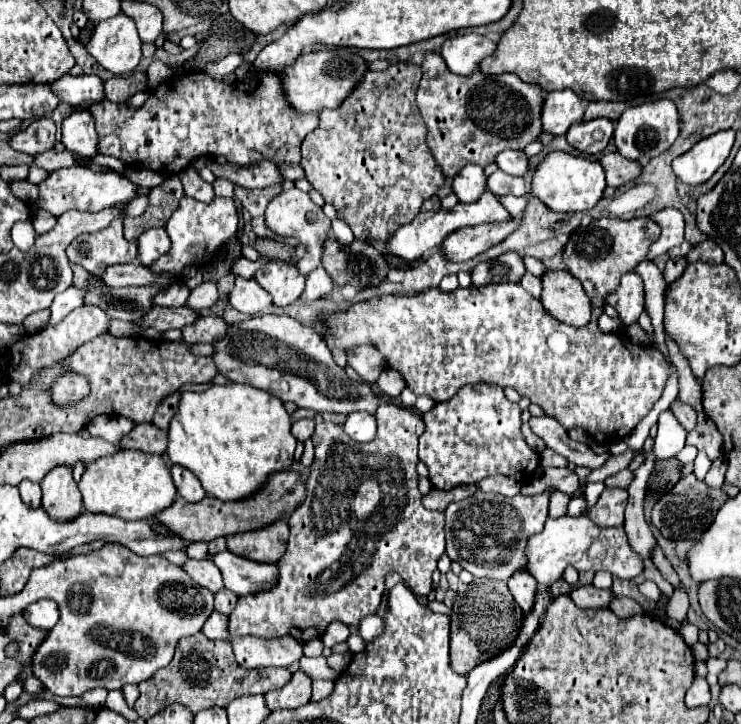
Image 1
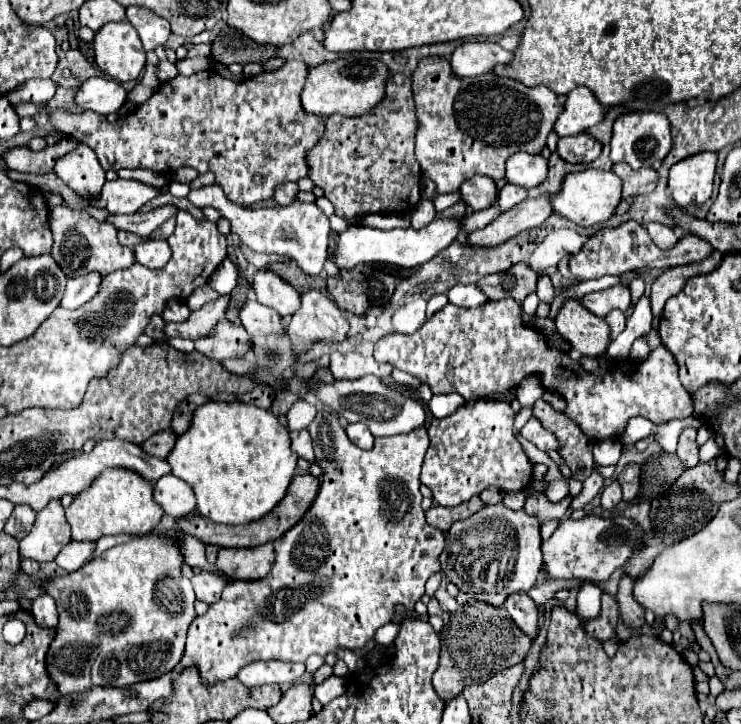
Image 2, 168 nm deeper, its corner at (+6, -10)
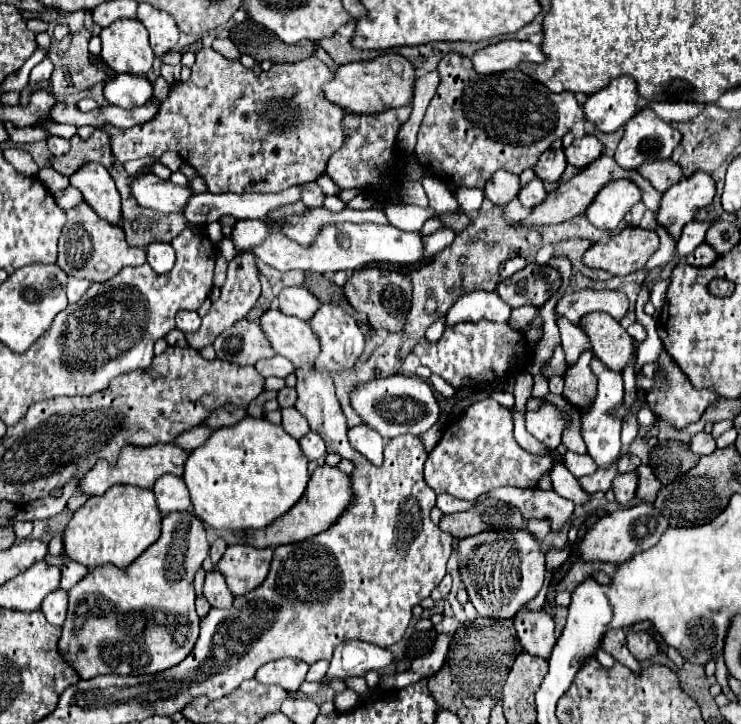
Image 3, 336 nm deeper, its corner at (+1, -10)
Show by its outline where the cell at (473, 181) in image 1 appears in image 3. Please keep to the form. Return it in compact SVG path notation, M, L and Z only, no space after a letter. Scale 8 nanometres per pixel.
M507 170L495 172L493 180L485 186L485 198L491 200L495 206L509 204L521 190L521 180L517 174L511 174Z

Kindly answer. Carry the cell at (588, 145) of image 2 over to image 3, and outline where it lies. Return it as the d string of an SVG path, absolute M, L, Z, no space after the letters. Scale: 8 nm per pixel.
M583 136L581 140L575 140L569 148L565 148L567 162L581 170L589 166L593 160L597 160L601 152L603 152L603 144L597 140L597 136Z

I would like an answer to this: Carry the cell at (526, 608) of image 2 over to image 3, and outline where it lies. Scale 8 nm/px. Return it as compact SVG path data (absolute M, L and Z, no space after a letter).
M521 608L521 612L515 616L515 630L517 640L527 654L549 660L555 646L555 624L549 614Z

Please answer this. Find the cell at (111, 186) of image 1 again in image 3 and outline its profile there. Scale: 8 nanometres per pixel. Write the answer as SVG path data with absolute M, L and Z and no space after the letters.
M153 174L139 176L131 184L131 190L141 206L165 214L181 212L187 200L193 196L191 186L175 186L171 180L161 180Z

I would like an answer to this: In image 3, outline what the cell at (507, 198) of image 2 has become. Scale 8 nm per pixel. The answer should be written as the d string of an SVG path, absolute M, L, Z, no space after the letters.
M533 180L533 182L525 184L523 190L519 192L519 200L521 200L523 208L527 208L527 210L535 208L535 206L541 204L545 198L547 198L547 192L545 192L545 186L543 186L541 180Z

